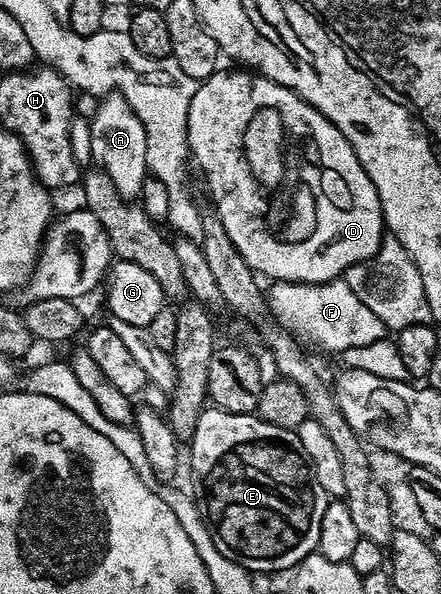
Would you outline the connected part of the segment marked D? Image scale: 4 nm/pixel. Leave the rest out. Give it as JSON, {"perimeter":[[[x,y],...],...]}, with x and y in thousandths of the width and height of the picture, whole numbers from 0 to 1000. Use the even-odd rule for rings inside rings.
{"perimeter":[[[494,116],[474,133],[458,133],[447,141],[447,155],[433,163],[431,187],[422,197],[422,231],[429,234],[429,251],[435,266],[447,266],[456,288],[465,293],[465,308],[474,313],[474,328],[483,333],[488,359],[515,386],[515,399],[542,419],[551,439],[560,439],[565,451],[585,465],[603,463],[610,473],[639,476],[746,476],[753,470],[771,470],[789,449],[807,443],[832,439],[864,418],[864,404],[875,394],[873,362],[859,345],[859,325],[850,325],[850,311],[841,298],[823,285],[805,251],[769,224],[769,217],[723,184],[701,173],[689,173],[660,150],[633,143],[624,136],[601,131],[590,123],[562,116],[528,116],[537,120],[508,120]]]}

